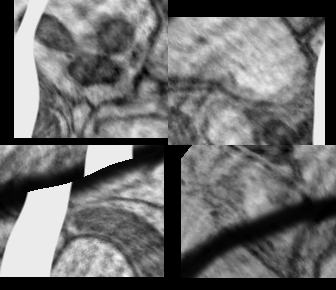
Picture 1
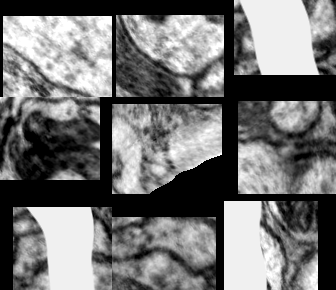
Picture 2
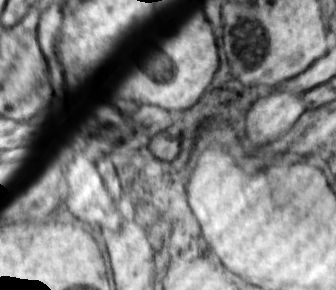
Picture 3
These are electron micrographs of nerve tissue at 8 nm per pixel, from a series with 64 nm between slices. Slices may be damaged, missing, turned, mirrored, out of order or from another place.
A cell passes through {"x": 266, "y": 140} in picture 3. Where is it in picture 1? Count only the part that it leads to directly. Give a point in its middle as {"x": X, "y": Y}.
{"x": 228, "y": 128}

